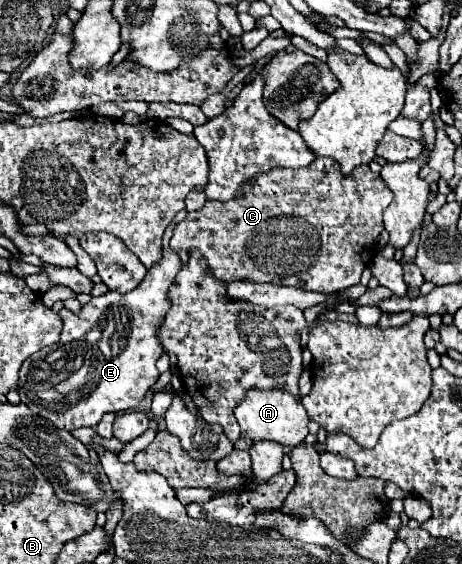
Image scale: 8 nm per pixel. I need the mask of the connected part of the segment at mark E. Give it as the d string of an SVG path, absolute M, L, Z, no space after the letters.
M165 248L163 258L153 268L147 270L147 276L135 290L127 294L107 292L99 298L91 298L81 308L79 314L73 314L67 308L63 308L59 312L63 320L61 340L29 356L19 370L17 392L21 396L21 402L31 412L37 412L41 418L53 422L57 428L67 432L73 432L85 426L95 426L101 420L101 416L107 412L121 414L127 410L135 410L143 400L145 392L159 378L155 362L161 356L163 346L155 336L155 328L161 324L161 318L169 310L167 290L169 290L169 284L175 280L179 268L181 268L181 258L171 248Z

